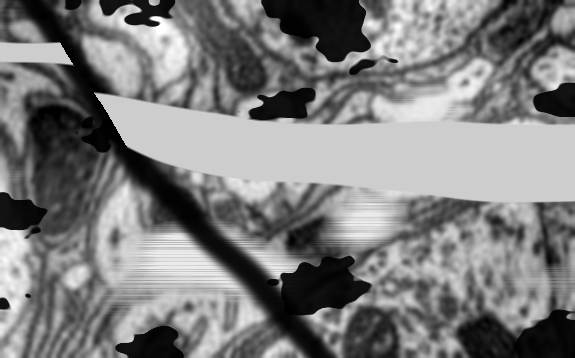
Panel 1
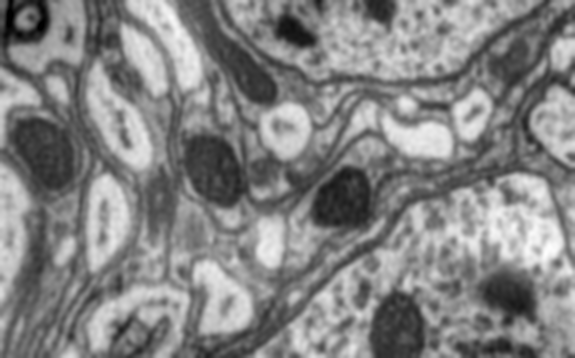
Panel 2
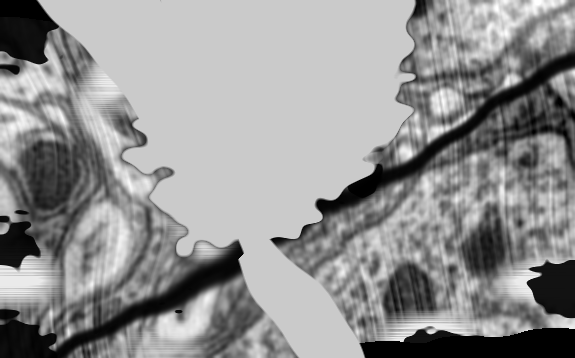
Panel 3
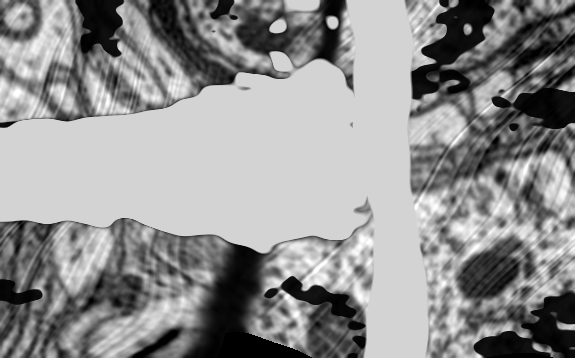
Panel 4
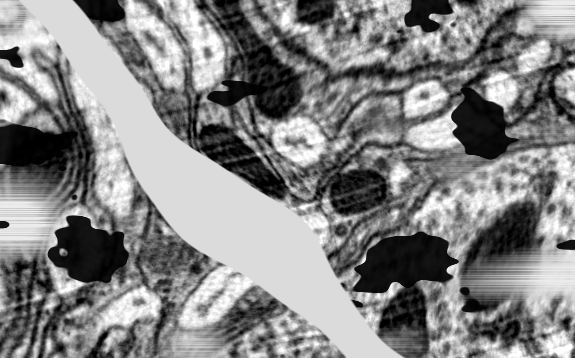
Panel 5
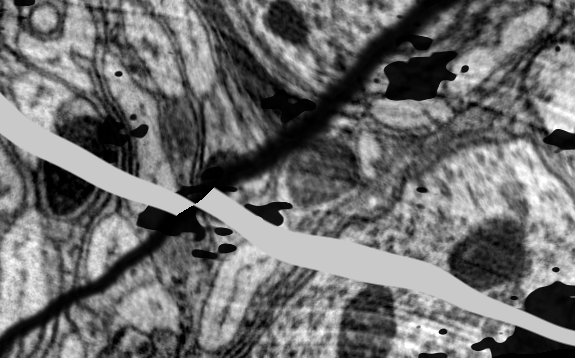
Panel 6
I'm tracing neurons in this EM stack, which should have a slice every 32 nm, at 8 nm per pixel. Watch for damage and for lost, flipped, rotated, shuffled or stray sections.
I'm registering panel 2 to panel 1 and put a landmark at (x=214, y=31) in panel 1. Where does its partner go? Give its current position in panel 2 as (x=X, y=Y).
(x=217, y=41)

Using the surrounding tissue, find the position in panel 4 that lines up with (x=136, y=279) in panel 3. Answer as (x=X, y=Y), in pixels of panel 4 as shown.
(x=130, y=254)

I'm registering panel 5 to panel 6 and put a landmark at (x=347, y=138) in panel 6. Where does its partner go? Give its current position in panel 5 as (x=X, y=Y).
(x=379, y=168)

